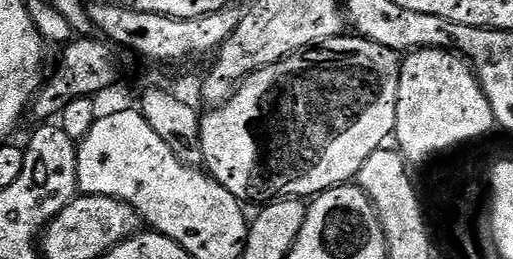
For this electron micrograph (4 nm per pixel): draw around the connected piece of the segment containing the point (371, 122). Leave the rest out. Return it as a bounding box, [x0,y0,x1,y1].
[201,34,401,206]

